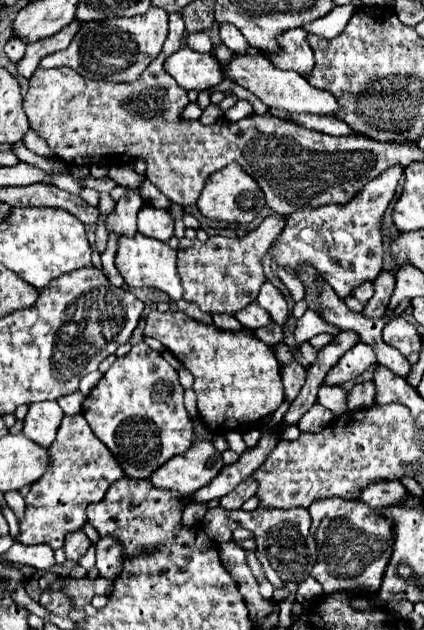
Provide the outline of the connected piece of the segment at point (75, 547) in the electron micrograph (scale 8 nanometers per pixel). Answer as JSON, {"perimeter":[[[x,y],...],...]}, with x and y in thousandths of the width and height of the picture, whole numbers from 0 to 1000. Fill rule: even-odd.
{"perimeter":[[[182,841],[182,844],[167,844],[158,854],[153,854],[153,879],[163,889],[182,892],[191,883],[200,883],[200,876],[210,873],[215,867],[215,857],[200,851],[200,844]]]}

